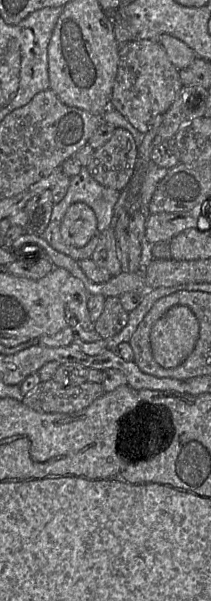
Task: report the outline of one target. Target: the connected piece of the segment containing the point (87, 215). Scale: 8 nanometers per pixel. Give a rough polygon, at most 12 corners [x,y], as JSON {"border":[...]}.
{"border":[[73,203],[62,219],[66,245],[84,247],[98,233],[95,212]]}

